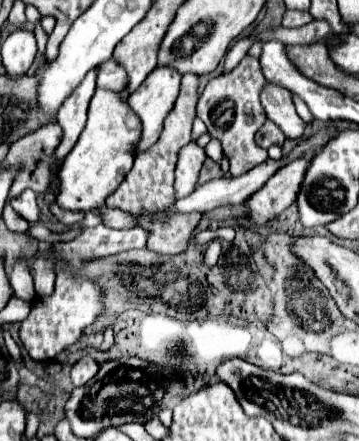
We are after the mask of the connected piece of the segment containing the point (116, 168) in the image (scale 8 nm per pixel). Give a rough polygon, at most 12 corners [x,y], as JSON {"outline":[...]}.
{"outline":[[98,88],[56,204],[92,212],[132,168],[138,116]]}

